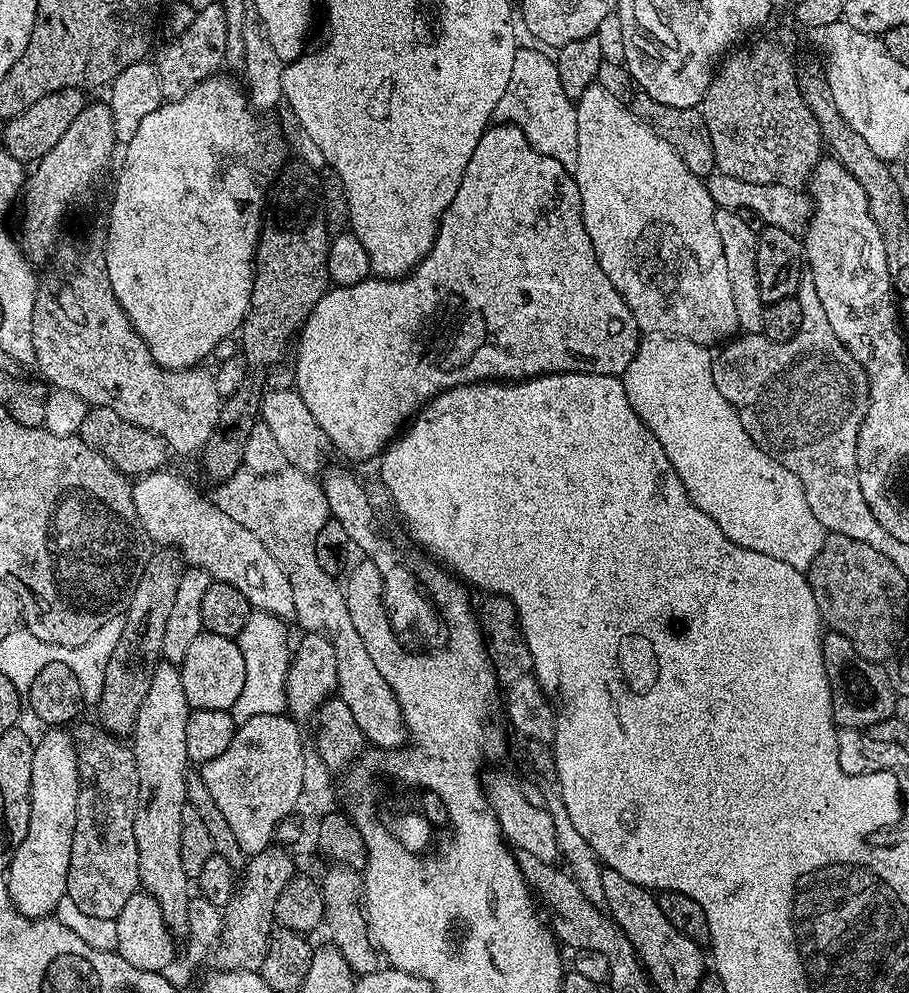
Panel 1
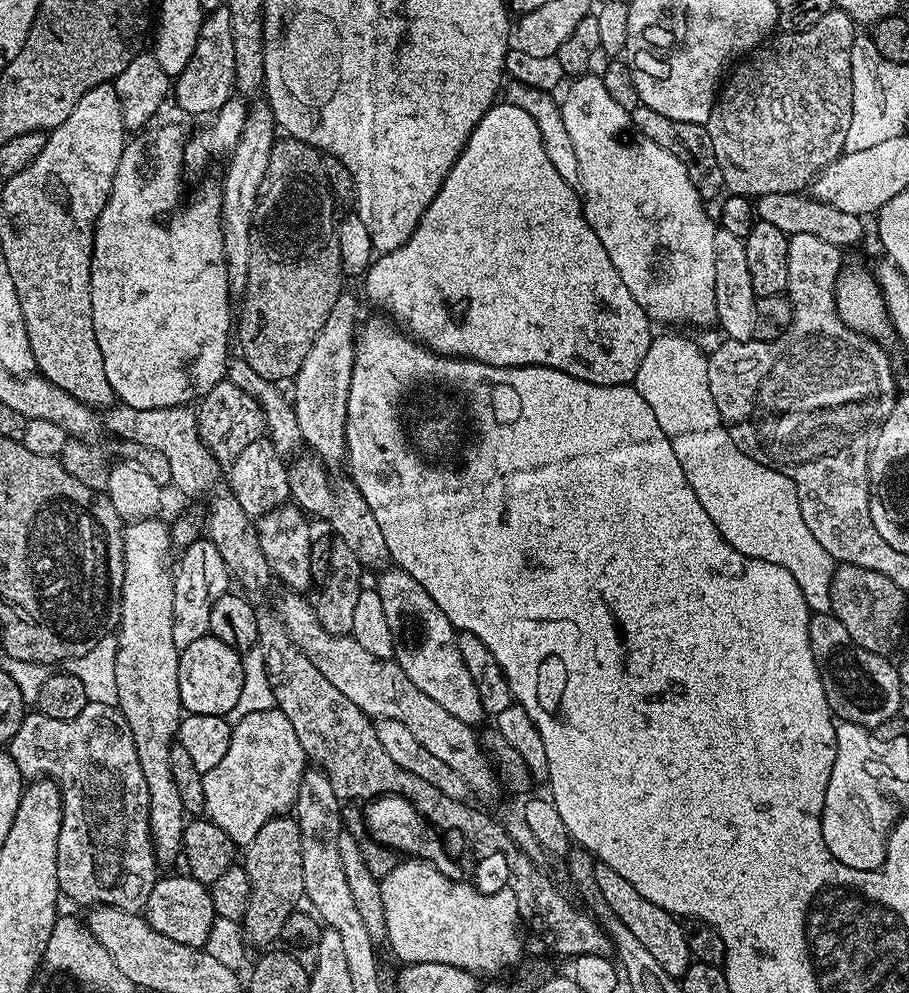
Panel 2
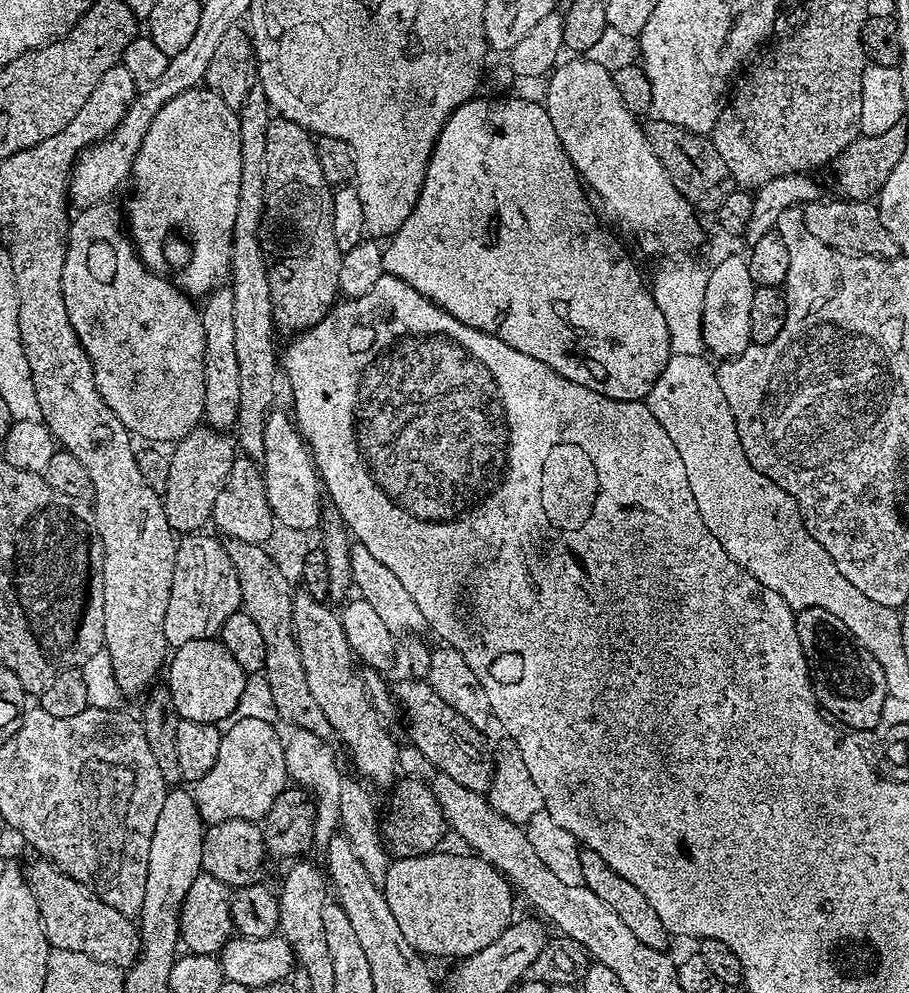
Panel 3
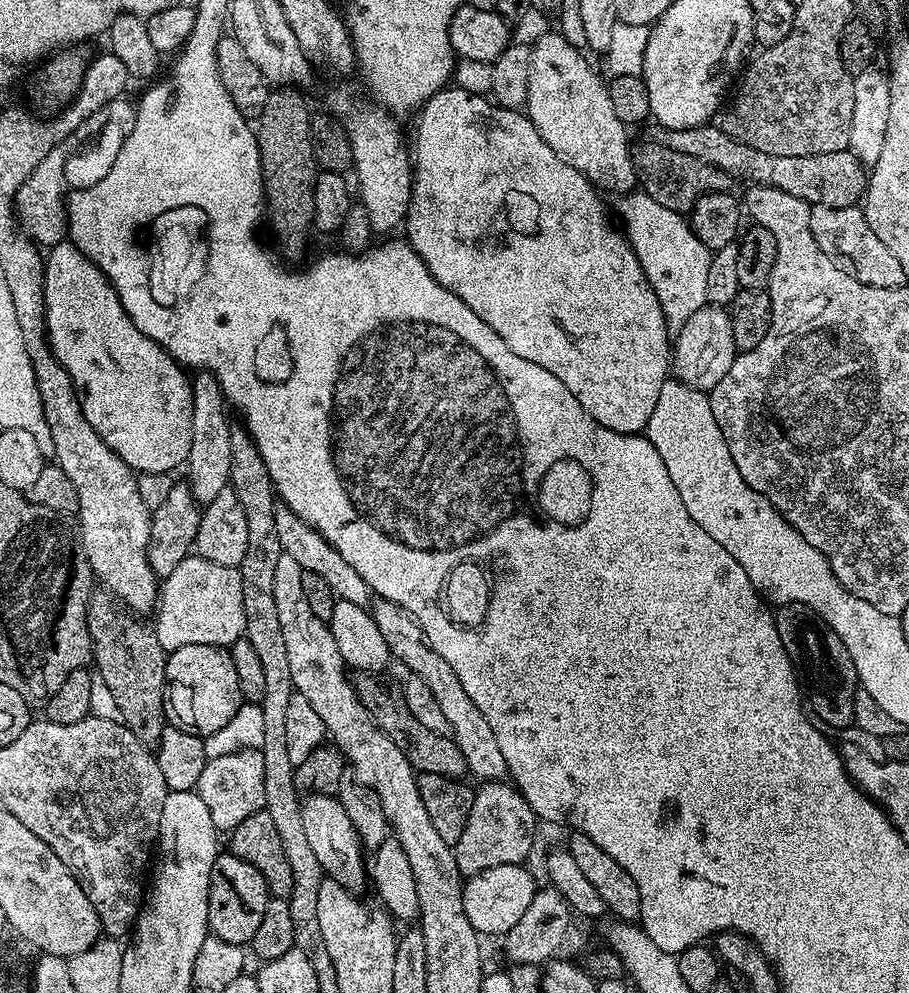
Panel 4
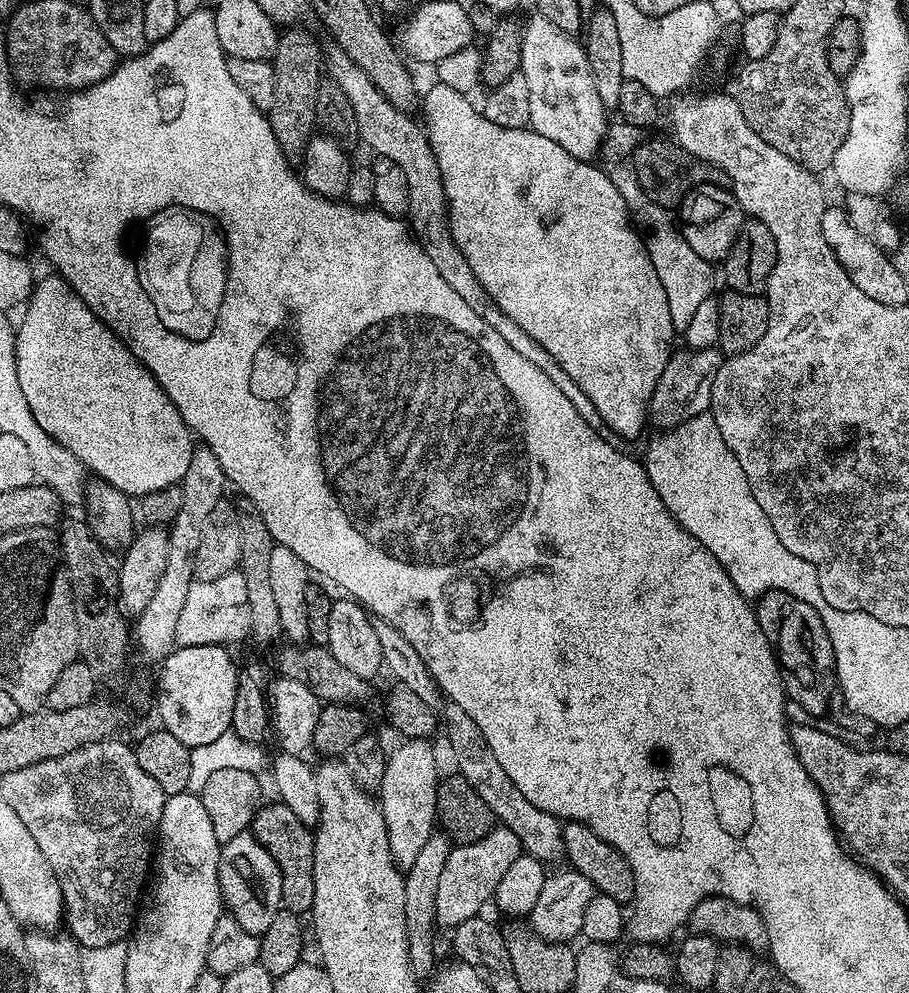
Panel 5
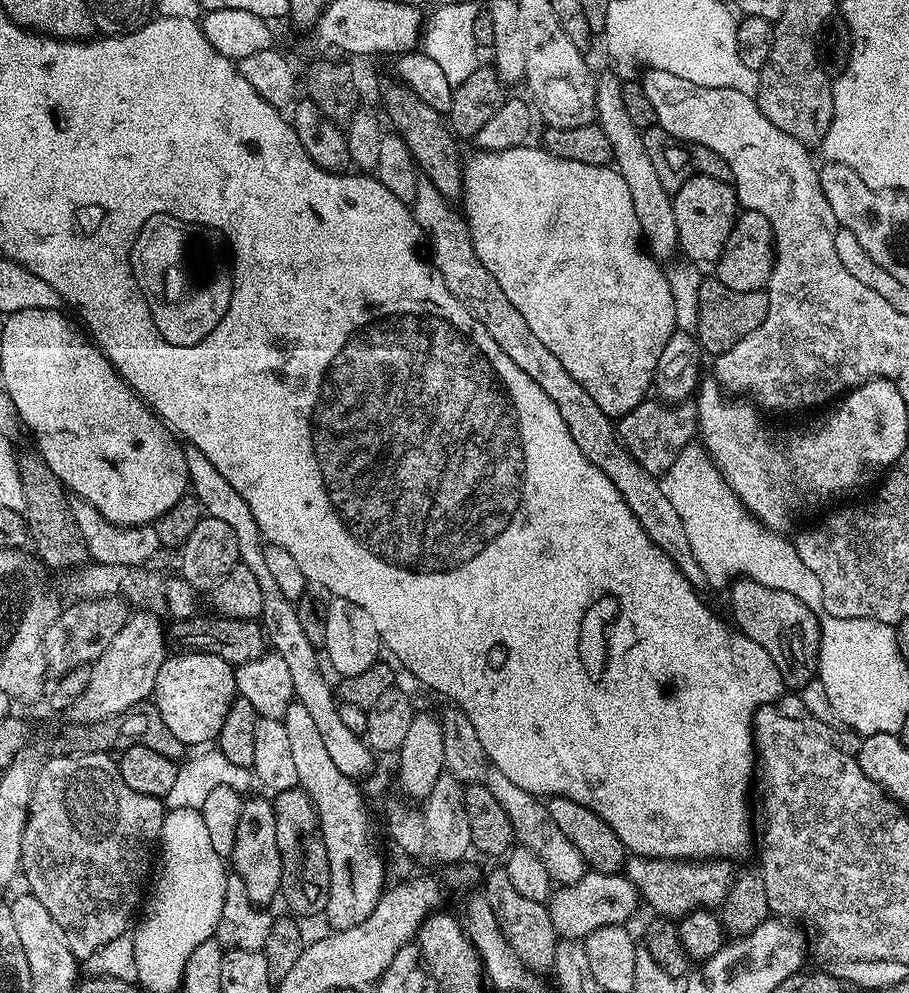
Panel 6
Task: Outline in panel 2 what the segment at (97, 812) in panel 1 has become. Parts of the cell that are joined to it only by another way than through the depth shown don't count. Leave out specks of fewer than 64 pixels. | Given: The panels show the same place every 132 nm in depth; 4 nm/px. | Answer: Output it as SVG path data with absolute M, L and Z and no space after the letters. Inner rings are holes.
M89 704L78 718L63 720L62 718L50 718L44 716L39 710L25 715L22 726L14 734L10 742L10 755L12 761L18 766L21 776L25 781L31 782L41 778L54 778L59 784L64 797L62 802L62 830L58 834L58 886L65 897L68 896L76 904L88 904L87 906L99 906L101 908L117 908L137 914L143 913L144 906L150 898L150 890L156 885L158 879L158 865L156 856L152 852L152 831L148 825L150 818L150 794L146 786L146 774L142 774L142 765L138 763L138 750L134 750L134 734L130 734L130 726L126 718L120 713L117 706L102 706L101 704Z

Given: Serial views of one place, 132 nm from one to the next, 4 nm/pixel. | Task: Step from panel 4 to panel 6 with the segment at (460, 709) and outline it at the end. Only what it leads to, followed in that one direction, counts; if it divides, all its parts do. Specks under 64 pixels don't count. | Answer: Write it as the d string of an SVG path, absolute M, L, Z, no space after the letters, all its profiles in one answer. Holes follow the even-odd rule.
M489 770L482 777L482 782L488 787L490 794L494 794L494 798L498 798L502 810L506 810L506 814L510 814L510 824L516 835L515 843L519 847L534 850L534 854L538 854L539 860L543 862L550 874L553 885L563 886L581 880L586 871L582 854L578 850L578 846L574 846L574 842L570 842L570 838L566 838L566 834L562 834L562 830L554 823L554 818L550 818L550 810L541 797L532 796L526 790L514 786L514 782L510 782L510 778L506 778L506 774L495 770Z

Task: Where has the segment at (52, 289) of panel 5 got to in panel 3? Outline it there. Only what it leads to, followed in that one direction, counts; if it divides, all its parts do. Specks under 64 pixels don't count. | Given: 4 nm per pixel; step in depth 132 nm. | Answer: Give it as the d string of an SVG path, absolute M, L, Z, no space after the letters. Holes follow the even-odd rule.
M112 202L95 204L89 208L81 208L75 213L74 219L68 225L68 249L64 255L62 266L62 298L65 302L66 314L70 320L70 326L74 328L74 334L78 342L84 348L90 362L92 373L98 394L114 410L114 414L127 426L133 437L148 440L144 442L160 442L156 440L170 440L177 442L190 434L194 429L201 427L204 420L204 399L206 398L206 378L204 377L204 322L198 308L191 304L174 285L168 280L163 280L163 275L157 274L147 268L137 256L135 247L127 231L120 232L120 220L122 224L122 212L112 205Z

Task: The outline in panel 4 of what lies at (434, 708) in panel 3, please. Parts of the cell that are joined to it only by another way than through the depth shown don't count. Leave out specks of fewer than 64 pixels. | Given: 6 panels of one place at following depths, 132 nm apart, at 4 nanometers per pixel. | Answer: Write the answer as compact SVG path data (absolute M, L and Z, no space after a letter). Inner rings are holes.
M356 672L354 676L356 693L362 706L366 706L366 710L372 716L372 721L395 742L398 750L402 750L402 754L406 754L406 758L417 773L429 772L443 776L463 777L468 772L468 766L456 741L451 736L439 736L434 734L434 730L422 726L422 722L404 700L401 685L399 683L396 685L386 677L387 675L374 672Z

